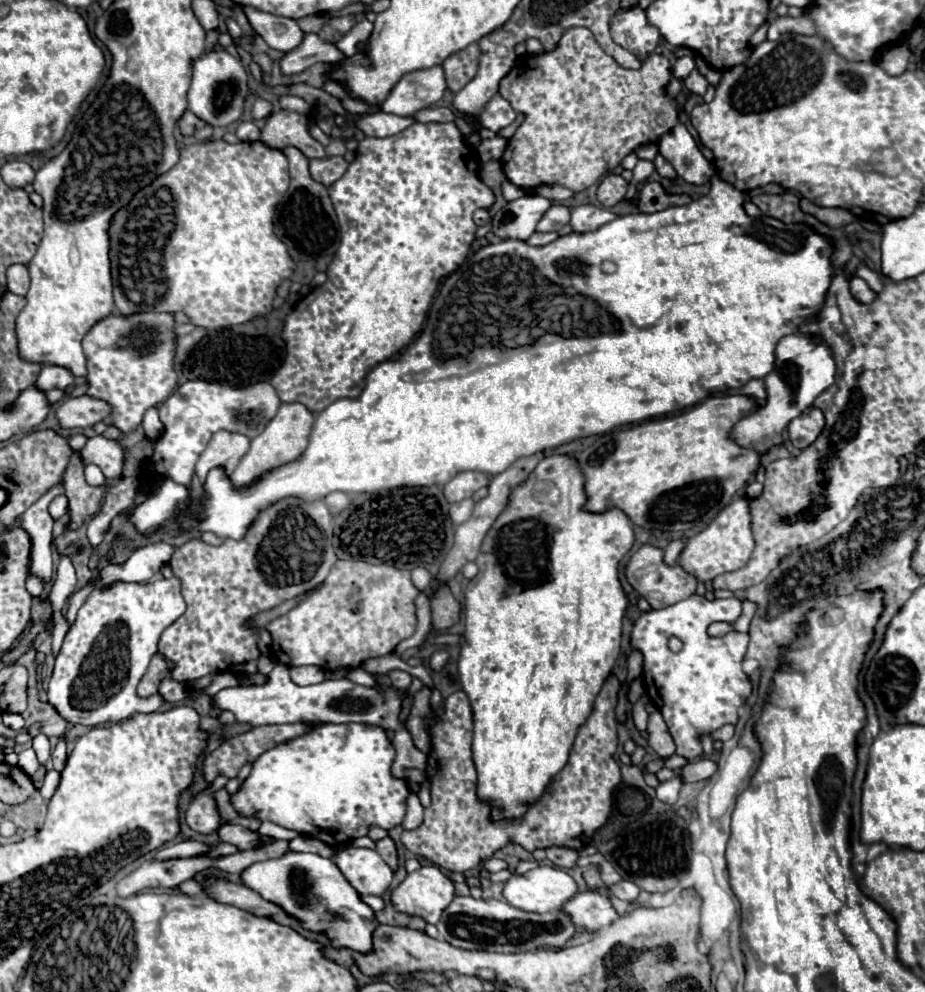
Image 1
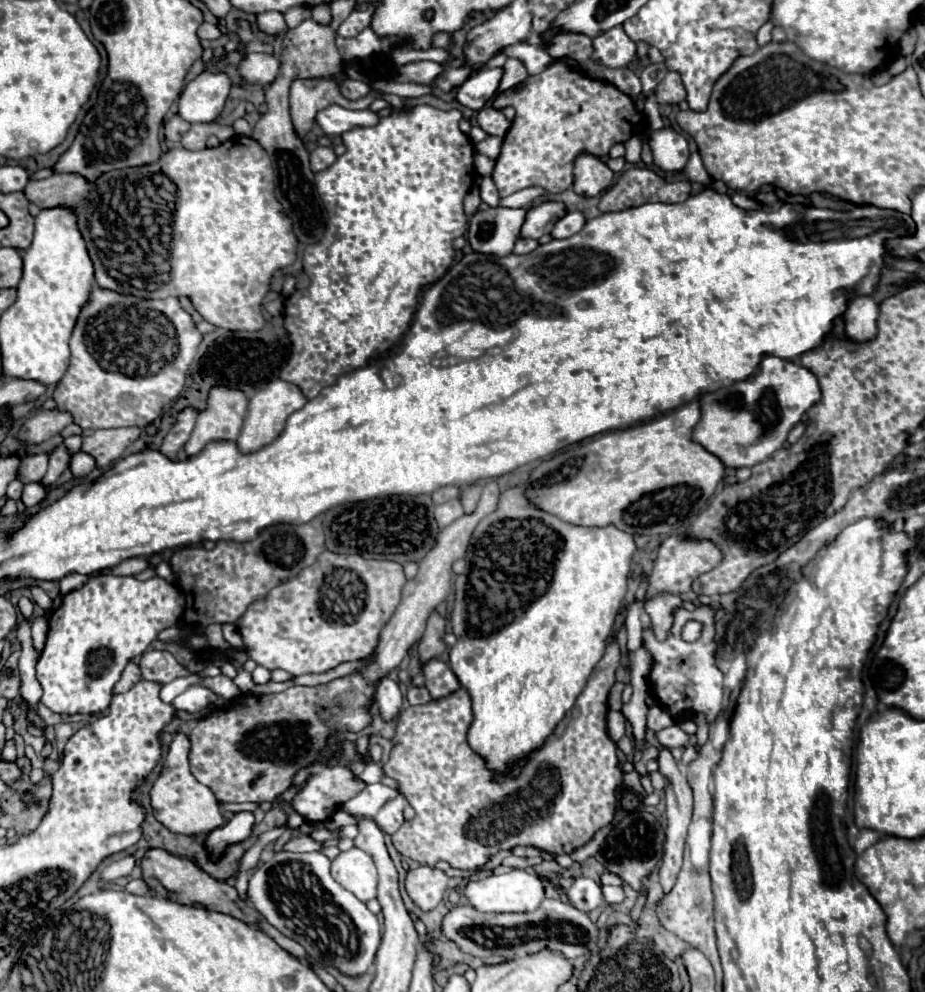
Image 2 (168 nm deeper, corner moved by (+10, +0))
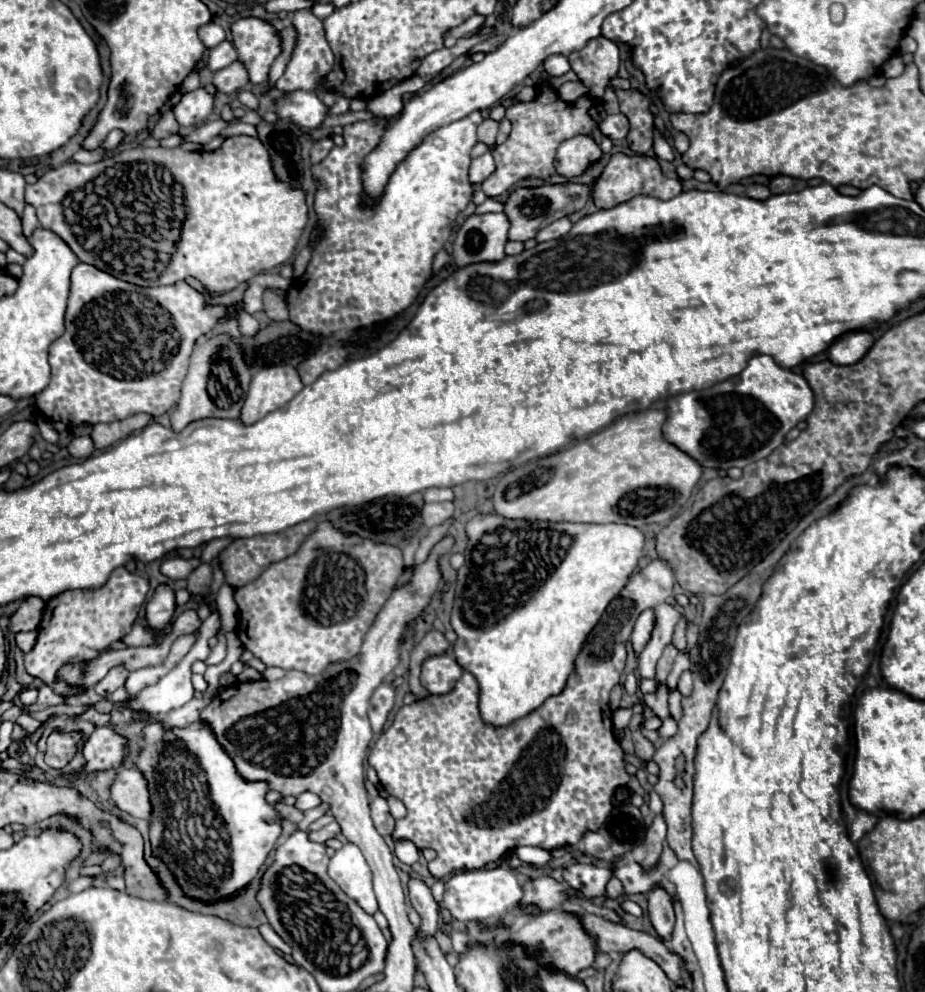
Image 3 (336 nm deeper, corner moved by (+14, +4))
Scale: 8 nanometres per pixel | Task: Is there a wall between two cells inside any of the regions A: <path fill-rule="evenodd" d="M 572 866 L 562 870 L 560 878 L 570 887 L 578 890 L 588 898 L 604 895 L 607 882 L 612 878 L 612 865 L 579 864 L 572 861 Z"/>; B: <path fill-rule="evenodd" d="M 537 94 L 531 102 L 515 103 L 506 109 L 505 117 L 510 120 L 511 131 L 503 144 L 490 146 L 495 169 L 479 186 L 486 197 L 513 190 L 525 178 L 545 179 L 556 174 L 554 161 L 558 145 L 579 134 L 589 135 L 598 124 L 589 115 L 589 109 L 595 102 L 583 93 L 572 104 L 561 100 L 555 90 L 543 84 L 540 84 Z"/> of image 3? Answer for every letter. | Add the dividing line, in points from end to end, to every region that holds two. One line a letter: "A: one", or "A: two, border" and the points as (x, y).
A: one
B: one

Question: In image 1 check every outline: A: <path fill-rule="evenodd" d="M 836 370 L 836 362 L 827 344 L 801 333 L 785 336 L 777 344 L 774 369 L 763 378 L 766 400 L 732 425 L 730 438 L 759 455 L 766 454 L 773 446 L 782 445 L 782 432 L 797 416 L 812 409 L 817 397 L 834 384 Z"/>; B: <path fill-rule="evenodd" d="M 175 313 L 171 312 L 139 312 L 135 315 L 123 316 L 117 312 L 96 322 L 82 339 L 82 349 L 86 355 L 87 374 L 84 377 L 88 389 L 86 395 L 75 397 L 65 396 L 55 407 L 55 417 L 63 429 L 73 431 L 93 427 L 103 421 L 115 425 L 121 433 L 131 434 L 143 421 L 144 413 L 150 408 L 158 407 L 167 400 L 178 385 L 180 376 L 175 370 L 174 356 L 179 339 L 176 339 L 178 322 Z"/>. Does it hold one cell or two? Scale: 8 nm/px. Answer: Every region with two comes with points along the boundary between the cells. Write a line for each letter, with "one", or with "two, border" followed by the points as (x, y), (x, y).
A: one
B: two, border (86, 395), (101, 399), (109, 406), (109, 412), (102, 420)

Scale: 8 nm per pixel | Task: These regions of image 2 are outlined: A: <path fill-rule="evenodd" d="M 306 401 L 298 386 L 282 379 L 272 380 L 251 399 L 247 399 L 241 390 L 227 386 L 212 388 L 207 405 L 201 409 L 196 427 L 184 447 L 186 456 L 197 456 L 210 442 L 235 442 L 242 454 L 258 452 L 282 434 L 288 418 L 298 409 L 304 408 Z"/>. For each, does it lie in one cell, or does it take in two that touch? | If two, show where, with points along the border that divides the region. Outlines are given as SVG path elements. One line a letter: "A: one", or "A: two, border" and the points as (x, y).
A: two, border (249, 399), (241, 430), (235, 441)

